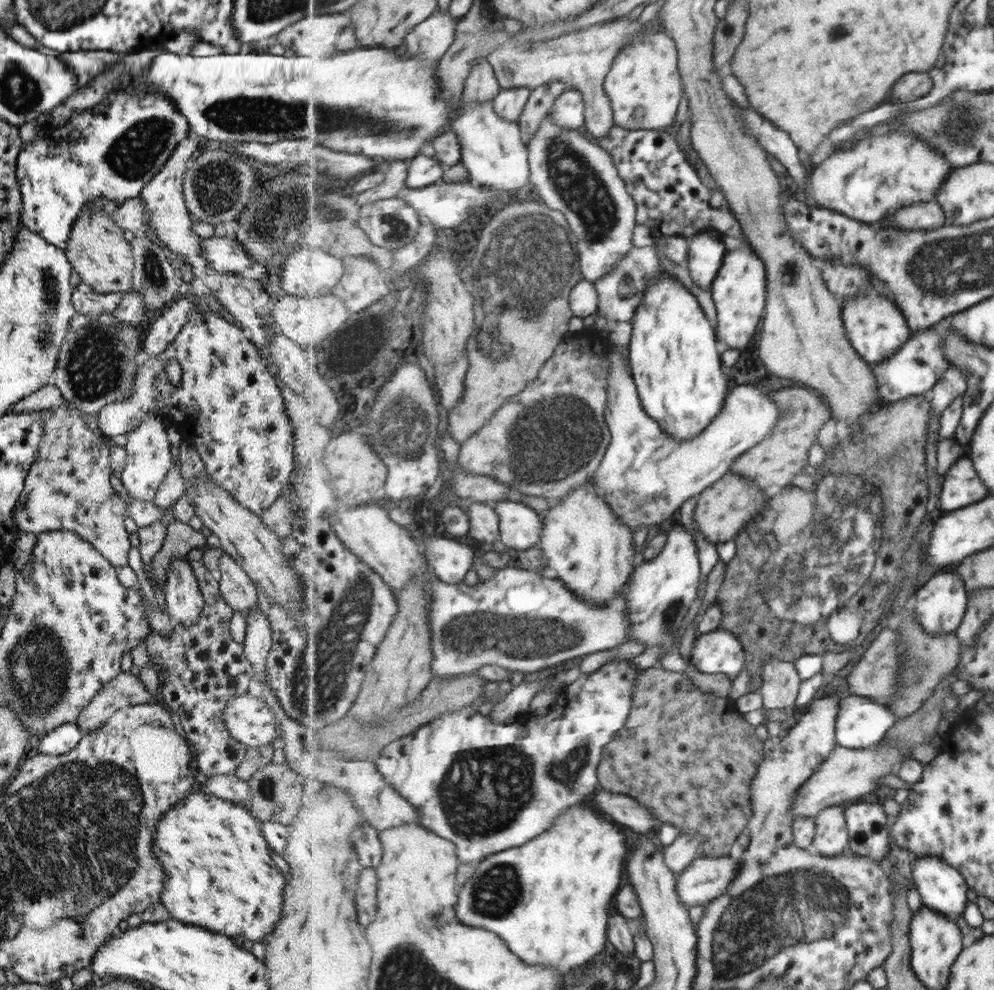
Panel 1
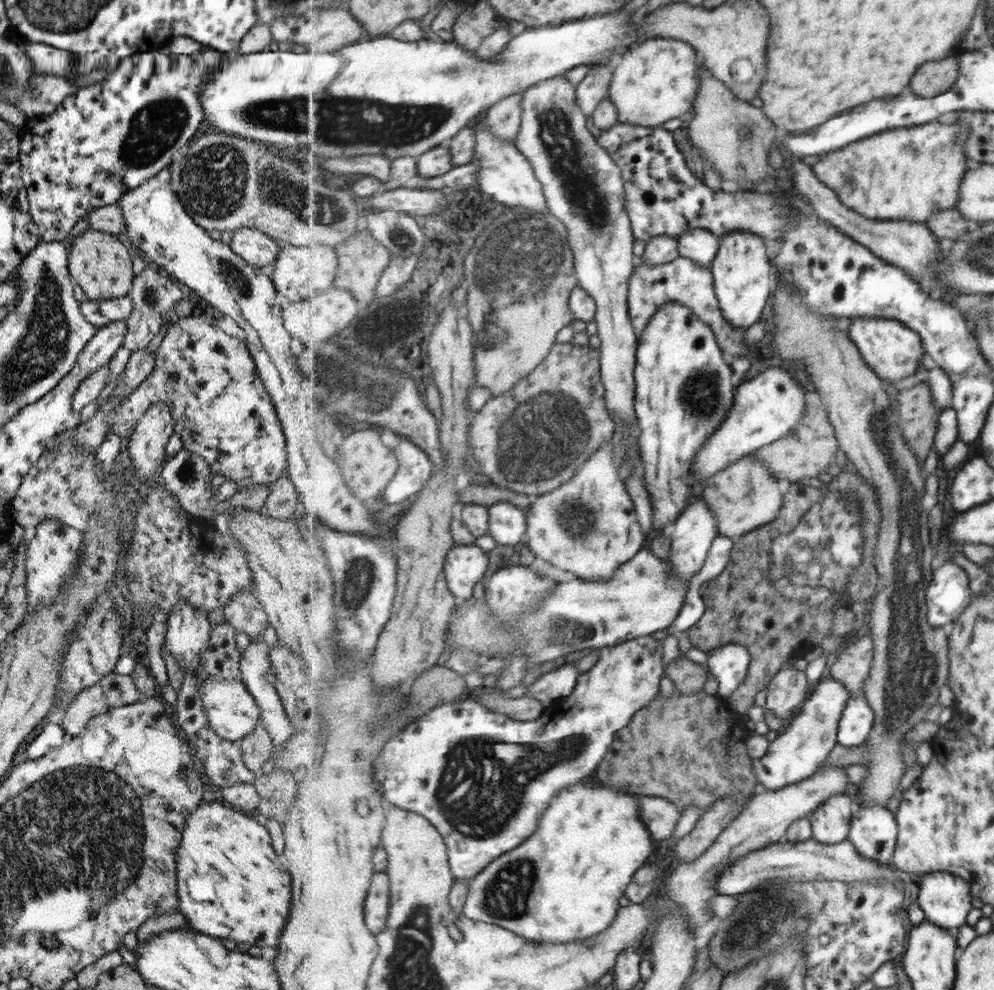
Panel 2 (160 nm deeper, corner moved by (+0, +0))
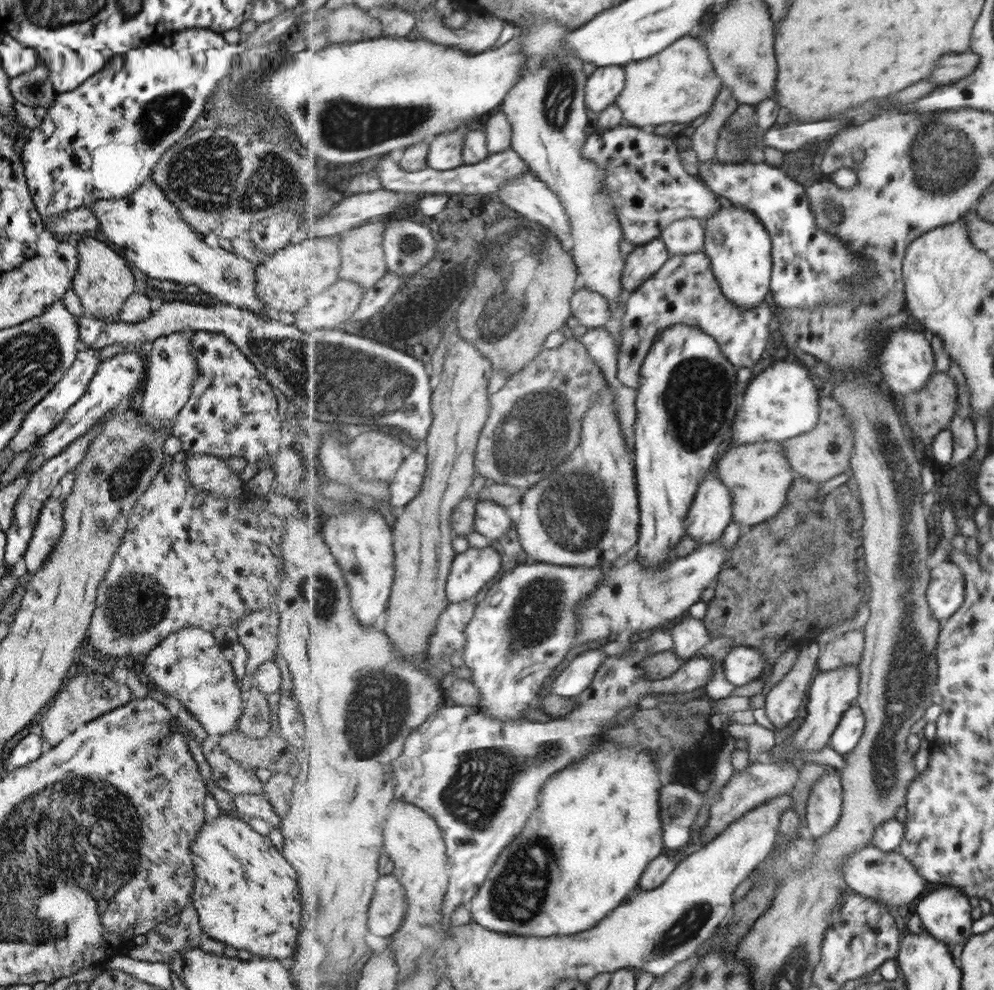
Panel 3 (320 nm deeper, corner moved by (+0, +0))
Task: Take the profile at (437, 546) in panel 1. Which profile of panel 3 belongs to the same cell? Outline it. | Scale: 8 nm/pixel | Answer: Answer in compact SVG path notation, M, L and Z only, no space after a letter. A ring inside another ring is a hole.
M493 547L469 548L458 553L448 577L446 591L451 603L477 596L503 568L502 554Z

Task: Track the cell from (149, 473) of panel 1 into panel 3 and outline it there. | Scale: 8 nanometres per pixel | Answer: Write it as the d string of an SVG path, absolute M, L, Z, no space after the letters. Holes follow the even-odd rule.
M171 332L165 336L158 336L149 344L148 369L142 385L141 396L135 407L138 413L149 422L149 426L153 430L170 432L179 410L189 399L190 388L198 374L196 360L192 356L190 333Z

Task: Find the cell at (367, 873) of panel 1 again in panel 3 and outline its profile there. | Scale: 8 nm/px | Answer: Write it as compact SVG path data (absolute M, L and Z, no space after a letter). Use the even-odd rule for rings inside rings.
M382 875L370 905L370 932L377 937L391 938L401 928L407 911L409 902L403 884L397 876Z

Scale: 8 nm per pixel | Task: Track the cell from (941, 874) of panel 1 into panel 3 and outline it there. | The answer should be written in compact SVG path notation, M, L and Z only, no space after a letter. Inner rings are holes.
M941 887L928 893L913 910L921 917L928 933L950 948L967 942L972 936L973 909L969 897L958 887Z

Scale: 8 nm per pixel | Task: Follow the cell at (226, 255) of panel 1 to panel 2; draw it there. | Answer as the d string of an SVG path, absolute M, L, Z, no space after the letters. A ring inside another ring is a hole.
M241 227L232 231L228 247L250 265L267 266L276 259L275 238L256 228Z

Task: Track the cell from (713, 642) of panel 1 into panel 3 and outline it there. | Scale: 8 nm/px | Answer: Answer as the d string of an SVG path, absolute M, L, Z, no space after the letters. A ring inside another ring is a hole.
M733 647L721 662L725 678L736 686L747 686L757 678L765 677L768 662L764 654L753 647Z

